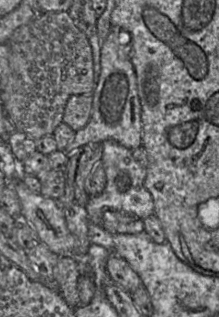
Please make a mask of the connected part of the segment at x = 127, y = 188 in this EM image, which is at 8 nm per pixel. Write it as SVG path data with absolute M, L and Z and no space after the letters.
M106 140L102 143L102 148L101 163L106 173L106 186L100 194L91 196L87 201L85 208L88 220L93 224L102 225L102 217L107 210L124 212L142 220L153 215L153 198L144 185L148 161L143 146L128 149L114 140Z

